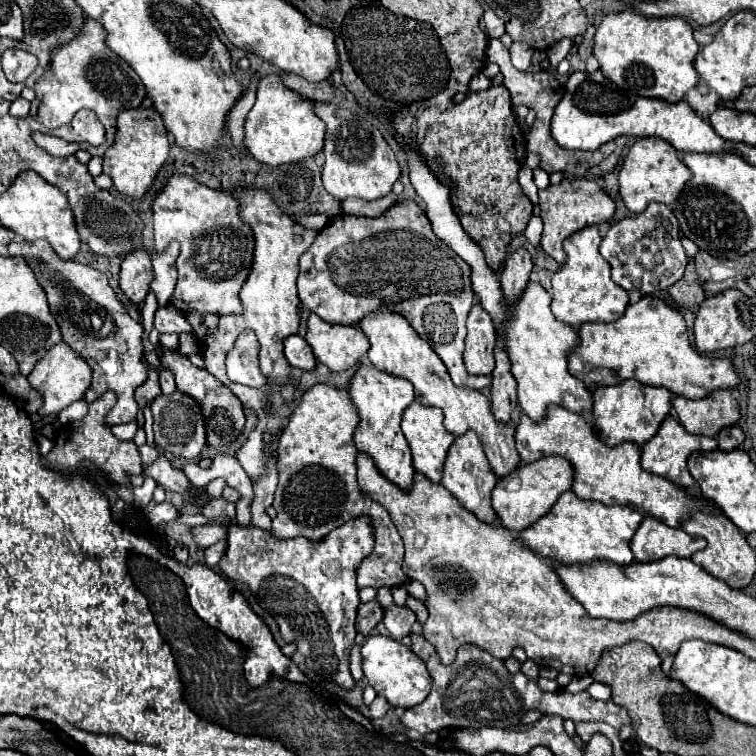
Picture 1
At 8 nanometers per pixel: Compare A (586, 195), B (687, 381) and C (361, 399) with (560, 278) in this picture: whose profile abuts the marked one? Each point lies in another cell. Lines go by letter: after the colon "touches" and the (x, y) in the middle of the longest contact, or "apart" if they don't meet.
A: touches (569, 236)
B: touches (604, 322)
C: apart

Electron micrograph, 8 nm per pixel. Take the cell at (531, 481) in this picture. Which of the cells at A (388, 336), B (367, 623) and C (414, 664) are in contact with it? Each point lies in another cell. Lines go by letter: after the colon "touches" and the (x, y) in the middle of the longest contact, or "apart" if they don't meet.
A: touches (511, 472)
B: apart
C: apart

